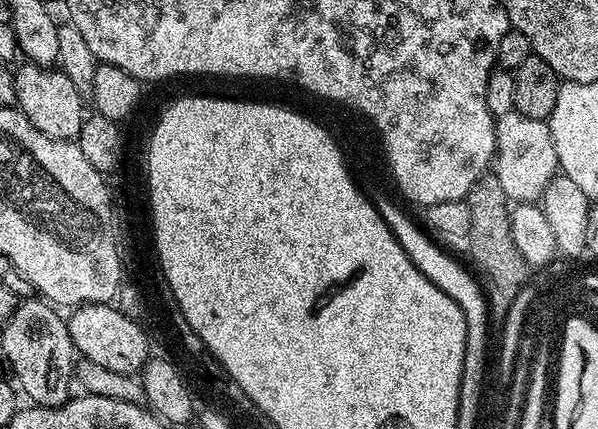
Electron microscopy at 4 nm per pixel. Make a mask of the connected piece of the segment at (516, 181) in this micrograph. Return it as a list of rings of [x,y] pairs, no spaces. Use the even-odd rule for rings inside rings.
[[[512,110],[505,115],[495,116],[496,120],[496,158],[494,174],[502,193],[513,204],[536,203],[560,171],[558,153],[554,149],[554,137],[547,122],[534,117],[526,117]]]

